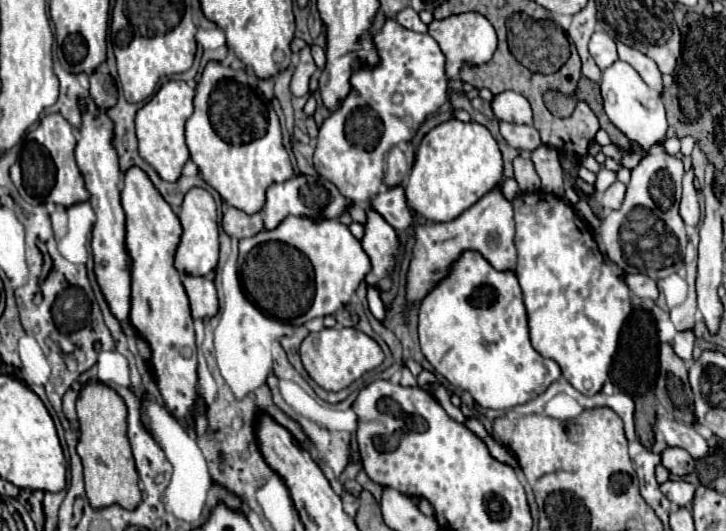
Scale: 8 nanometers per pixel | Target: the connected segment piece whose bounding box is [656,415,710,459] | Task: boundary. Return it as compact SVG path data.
M658 415L656 427L662 431L662 435L670 447L680 447L680 449L688 451L694 459L702 459L710 453L708 439L690 425L684 425L680 421L664 421Z

